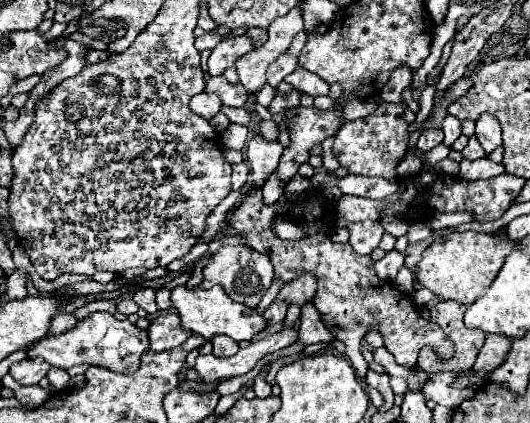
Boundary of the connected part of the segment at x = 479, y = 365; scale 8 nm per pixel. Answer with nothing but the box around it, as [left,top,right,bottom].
[473,335,511,373]

